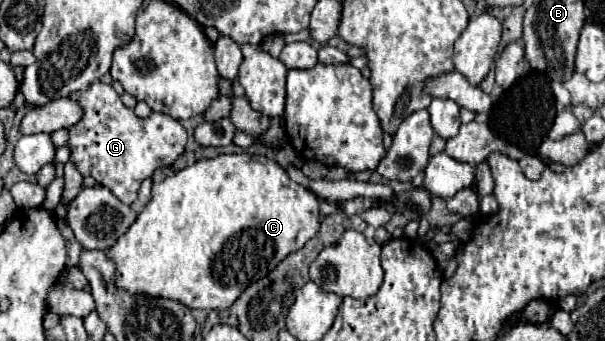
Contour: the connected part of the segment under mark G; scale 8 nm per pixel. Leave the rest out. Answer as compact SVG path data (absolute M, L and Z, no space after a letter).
M92 82L86 90L78 90L70 98L76 100L84 112L80 122L68 128L70 162L82 176L92 176L124 204L136 200L144 178L150 178L154 170L162 166L174 164L174 160L184 152L186 130L178 120L158 112L148 118L138 118L132 108L122 104L110 84Z

